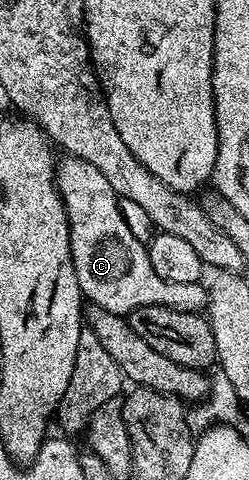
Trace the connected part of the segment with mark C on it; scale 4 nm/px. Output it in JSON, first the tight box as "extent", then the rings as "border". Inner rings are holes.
{"extent":[53,156,207,316],"border":[[[72,156],[64,159],[54,167],[53,177],[67,214],[71,266],[84,299],[90,305],[124,316],[137,308],[161,305],[202,311],[207,305],[207,292],[199,282],[174,286],[153,272],[146,245],[129,232],[125,216],[121,216],[120,197],[111,193],[109,180],[85,160]]]}

